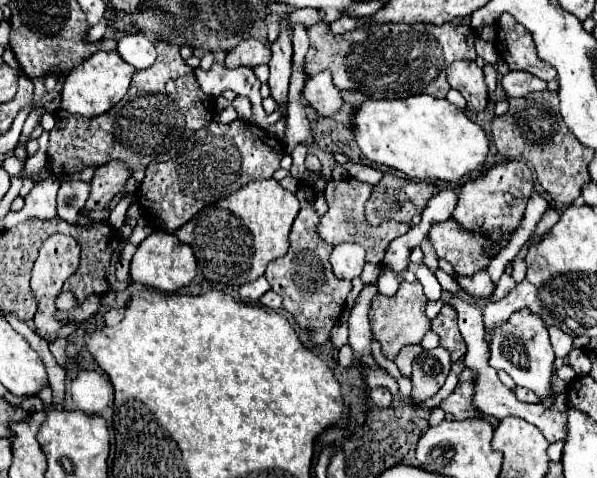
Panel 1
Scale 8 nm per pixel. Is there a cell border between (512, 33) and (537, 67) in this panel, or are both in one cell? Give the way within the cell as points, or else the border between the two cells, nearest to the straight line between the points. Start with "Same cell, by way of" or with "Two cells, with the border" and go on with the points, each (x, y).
Same cell, by way of (514, 45), (529, 55)

